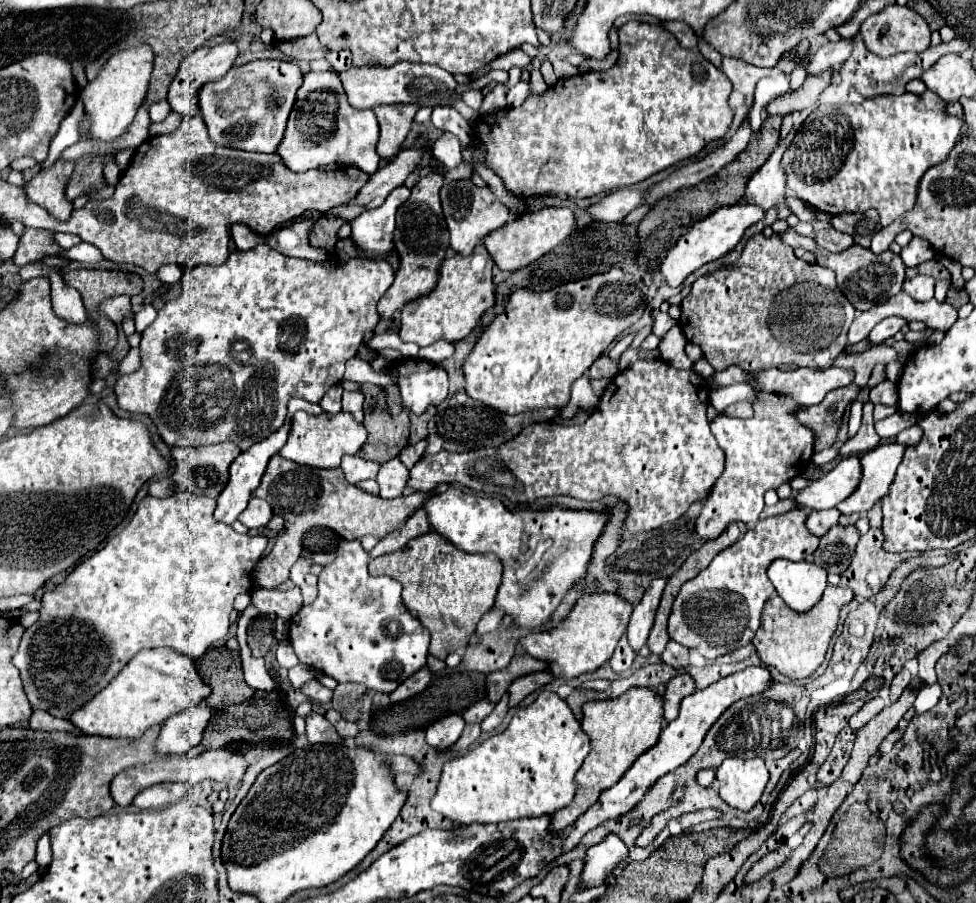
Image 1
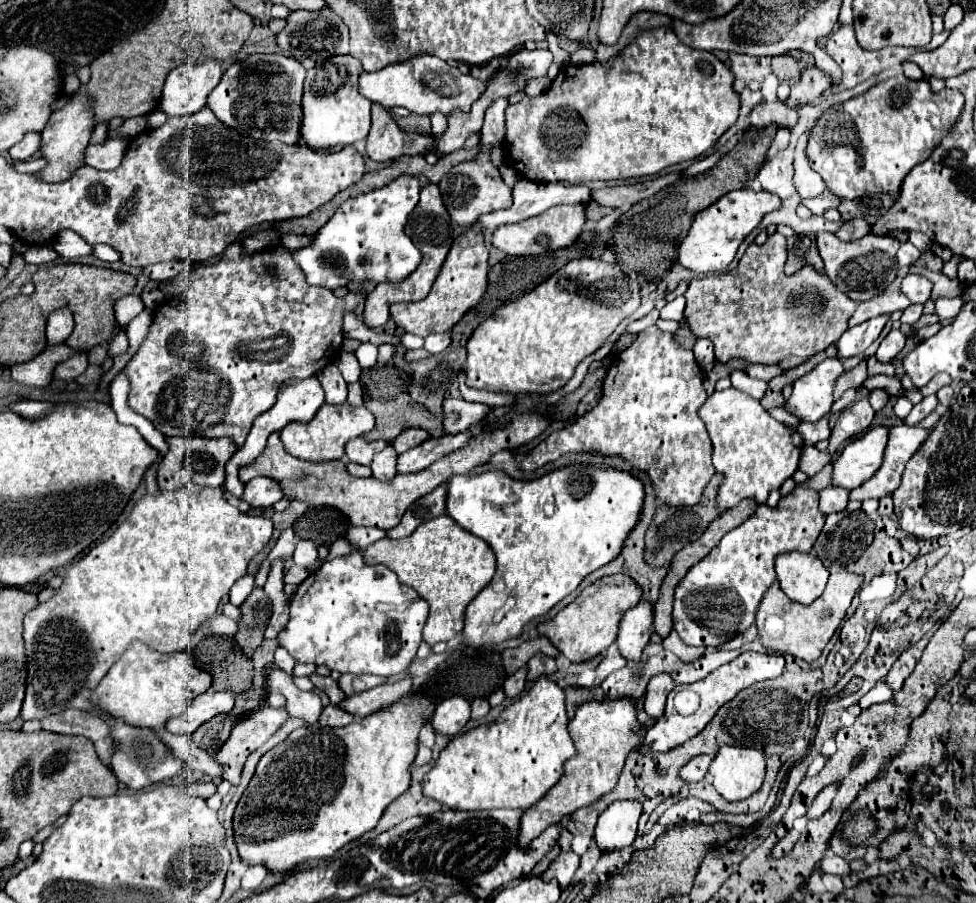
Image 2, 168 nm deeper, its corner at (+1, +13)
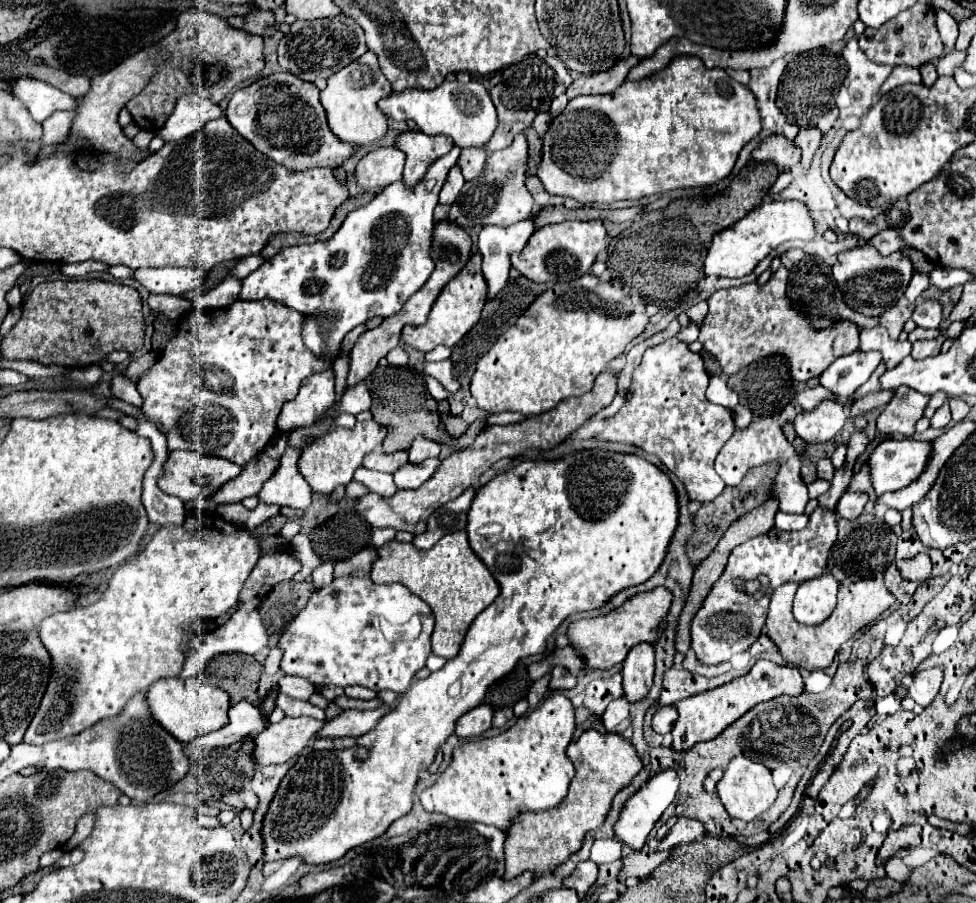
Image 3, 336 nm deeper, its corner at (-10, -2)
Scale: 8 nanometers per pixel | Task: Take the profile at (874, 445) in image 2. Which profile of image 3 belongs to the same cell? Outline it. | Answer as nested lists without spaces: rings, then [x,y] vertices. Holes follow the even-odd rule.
[[[912,438],[880,442],[868,460],[876,494],[900,490],[918,480],[930,456],[932,442],[918,442]]]

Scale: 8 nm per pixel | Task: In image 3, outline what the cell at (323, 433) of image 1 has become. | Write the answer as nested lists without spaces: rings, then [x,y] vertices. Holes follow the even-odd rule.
[[[364,420],[358,422],[354,428],[336,428],[306,446],[300,452],[298,458],[298,472],[304,476],[304,480],[310,484],[312,492],[318,494],[330,494],[336,486],[346,486],[352,480],[354,470],[362,464],[364,454],[372,452],[376,446],[382,444],[388,430],[386,426],[378,424],[376,420]]]

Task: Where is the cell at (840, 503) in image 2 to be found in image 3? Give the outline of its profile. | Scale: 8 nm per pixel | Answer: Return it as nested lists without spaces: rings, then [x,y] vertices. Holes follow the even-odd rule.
[[[846,492],[846,494],[840,498],[836,512],[838,512],[842,518],[854,520],[854,518],[858,518],[858,516],[862,514],[866,502],[868,502],[868,494],[866,494],[866,492]]]

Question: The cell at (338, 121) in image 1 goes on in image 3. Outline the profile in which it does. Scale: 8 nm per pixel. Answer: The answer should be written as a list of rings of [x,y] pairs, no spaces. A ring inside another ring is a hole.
[[[368,50],[364,56],[360,56],[360,60],[354,60],[352,64],[348,64],[348,68],[342,68],[340,72],[336,72],[336,76],[328,78],[328,86],[320,92],[320,102],[328,114],[332,132],[340,140],[362,146],[386,134],[386,116],[384,112],[380,112],[378,102],[390,94],[392,88],[386,76],[380,72],[380,62],[376,60],[376,54]]]

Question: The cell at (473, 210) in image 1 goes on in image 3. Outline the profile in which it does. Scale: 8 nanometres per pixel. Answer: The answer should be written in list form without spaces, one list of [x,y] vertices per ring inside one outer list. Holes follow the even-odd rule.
[[[520,134],[508,148],[494,152],[486,160],[484,170],[478,178],[464,182],[456,202],[448,212],[448,220],[462,228],[486,226],[486,224],[510,226],[524,220],[524,216],[528,216],[528,212],[532,212],[536,206],[532,194],[526,188],[526,168],[528,168],[526,162],[528,162],[528,140],[524,134]]]

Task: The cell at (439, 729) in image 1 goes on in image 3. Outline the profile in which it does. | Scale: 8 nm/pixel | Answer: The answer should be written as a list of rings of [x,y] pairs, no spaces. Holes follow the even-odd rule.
[[[480,704],[472,708],[456,722],[456,736],[474,738],[484,734],[492,726],[492,714],[494,714],[494,708],[490,704]]]

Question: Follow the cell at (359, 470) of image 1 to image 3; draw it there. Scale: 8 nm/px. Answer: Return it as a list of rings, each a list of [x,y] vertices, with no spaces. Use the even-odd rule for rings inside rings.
[[[376,450],[376,452],[370,452],[368,456],[364,456],[362,466],[370,468],[370,470],[380,470],[380,472],[394,474],[404,464],[408,464],[408,452],[406,450],[392,452],[392,454],[384,454],[382,450]]]

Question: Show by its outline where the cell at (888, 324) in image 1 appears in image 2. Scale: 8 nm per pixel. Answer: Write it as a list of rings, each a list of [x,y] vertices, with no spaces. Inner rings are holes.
[[[889,315],[873,317],[861,325],[849,327],[843,337],[837,341],[837,357],[851,357],[851,355],[863,355],[865,349],[879,337],[881,329],[885,327]]]

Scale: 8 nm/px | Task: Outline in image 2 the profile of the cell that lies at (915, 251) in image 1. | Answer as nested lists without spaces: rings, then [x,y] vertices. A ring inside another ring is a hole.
[[[907,241],[907,243],[903,243],[903,245],[899,247],[899,251],[897,251],[897,261],[899,261],[901,267],[909,267],[911,263],[917,261],[919,255],[921,255],[921,251]]]

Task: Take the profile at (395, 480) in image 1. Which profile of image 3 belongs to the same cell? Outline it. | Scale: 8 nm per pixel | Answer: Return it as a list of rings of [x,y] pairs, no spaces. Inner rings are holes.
[[[358,468],[354,472],[354,480],[362,482],[370,492],[376,492],[380,496],[392,496],[396,492],[392,474],[384,474],[384,472],[376,472],[376,470],[366,470],[366,468]]]

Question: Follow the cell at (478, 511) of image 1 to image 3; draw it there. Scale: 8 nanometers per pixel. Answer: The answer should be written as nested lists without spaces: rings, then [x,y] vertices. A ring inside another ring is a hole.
[[[586,448],[586,450],[580,450],[576,454],[568,454],[566,458],[558,458],[558,460],[544,460],[544,458],[524,460],[518,466],[512,466],[508,472],[498,474],[496,478],[492,478],[486,486],[482,486],[476,492],[476,498],[474,498],[472,508],[468,512],[468,540],[470,540],[470,546],[472,546],[474,554],[486,564],[486,568],[492,572],[492,576],[500,584],[500,596],[484,612],[480,612],[474,618],[474,622],[470,624],[470,628],[466,632],[466,640],[460,646],[460,652],[452,660],[448,660],[438,672],[430,672],[430,676],[424,678],[424,680],[414,680],[410,684],[408,692],[402,694],[398,704],[388,714],[384,714],[380,718],[380,722],[368,734],[358,738],[358,746],[356,748],[334,750],[334,752],[312,752],[312,754],[306,754],[306,756],[298,758],[296,766],[290,768],[290,772],[280,782],[280,788],[278,788],[278,792],[276,792],[272,804],[270,804],[270,810],[266,814],[264,828],[262,828],[264,860],[286,860],[286,858],[292,858],[292,856],[302,856],[302,860],[306,864],[328,864],[328,862],[334,862],[334,860],[342,858],[350,848],[360,846],[360,844],[364,844],[368,840],[374,840],[376,836],[382,836],[394,820],[398,820],[398,818],[402,818],[404,814],[410,812],[410,808],[412,808],[412,792],[414,792],[416,782],[418,782],[418,772],[426,770],[432,764],[432,760],[436,756],[436,750],[446,742],[446,738],[450,734],[454,734],[456,720],[462,714],[466,714],[468,710],[472,710],[474,706],[478,706],[484,700],[488,688],[494,682],[498,682],[510,670],[514,670],[514,666],[516,666],[516,662],[520,658],[526,658],[526,656],[532,656],[532,654],[542,654],[546,650],[548,638],[554,634],[554,630],[568,616],[602,608],[614,594],[618,594],[618,592],[622,592],[622,590],[626,590],[630,586],[638,586],[638,584],[646,582],[660,568],[660,564],[666,558],[666,550],[670,546],[670,540],[672,540],[672,536],[674,536],[674,532],[678,528],[678,496],[676,496],[676,488],[674,488],[672,480],[668,478],[668,474],[664,474],[658,466],[650,464],[648,460],[644,460],[638,454],[620,454],[620,452],[600,450],[600,448]],[[360,746],[368,750],[368,756],[364,760],[360,760],[356,756]]]

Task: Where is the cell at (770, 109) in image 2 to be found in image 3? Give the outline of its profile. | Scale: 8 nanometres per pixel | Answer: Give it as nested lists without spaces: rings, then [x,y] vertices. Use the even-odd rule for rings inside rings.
[[[772,134],[752,152],[752,158],[756,162],[776,164],[778,172],[788,172],[800,162],[800,150],[782,134]]]

